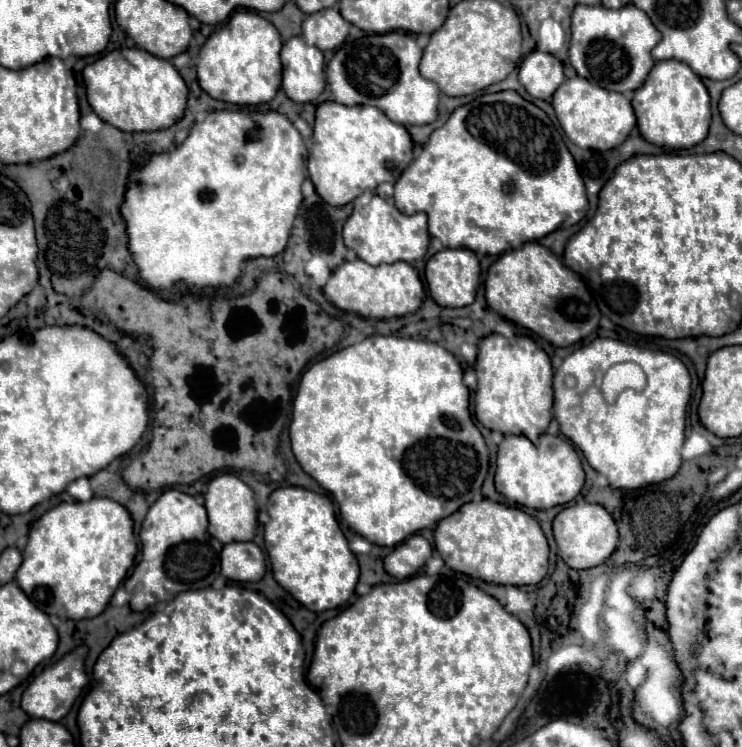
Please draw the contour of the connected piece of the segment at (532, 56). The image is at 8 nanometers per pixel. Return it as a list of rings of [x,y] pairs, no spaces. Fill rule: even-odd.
[[[534,50],[524,58],[518,72],[518,80],[532,98],[550,102],[548,98],[552,98],[556,88],[566,78],[564,78],[562,62],[558,58],[554,58],[552,54]]]

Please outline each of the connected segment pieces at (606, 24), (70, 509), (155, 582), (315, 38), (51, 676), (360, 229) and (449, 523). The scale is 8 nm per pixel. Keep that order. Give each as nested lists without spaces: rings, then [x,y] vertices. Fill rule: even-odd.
[[[634,4],[620,10],[604,6],[576,6],[572,12],[572,38],[570,38],[570,64],[578,76],[590,80],[612,92],[634,92],[652,70],[652,48],[660,42],[660,32]]]
[[[110,498],[62,502],[32,524],[16,582],[46,614],[72,620],[94,618],[134,566],[136,540],[132,532],[128,510]]]
[[[174,488],[162,492],[142,522],[140,542],[142,560],[134,566],[132,576],[124,582],[124,588],[132,596],[130,608],[136,612],[142,612],[156,602],[168,602],[178,592],[208,588],[220,574],[222,544],[208,536],[206,508],[186,492]]]
[[[336,8],[308,14],[302,22],[302,36],[306,44],[312,44],[320,50],[336,50],[338,46],[342,46],[348,30],[350,24],[340,16]]]
[[[76,648],[74,652],[66,654],[60,662],[52,664],[50,668],[44,668],[32,682],[30,686],[24,690],[22,694],[22,710],[30,716],[30,718],[44,718],[50,722],[58,722],[62,720],[68,710],[72,708],[72,704],[76,702],[76,698],[80,696],[82,688],[88,684],[88,676],[84,672],[84,658],[86,658],[86,648]]]
[[[374,194],[366,206],[354,206],[354,212],[344,222],[344,244],[356,252],[356,256],[370,266],[392,264],[398,260],[414,262],[424,258],[430,242],[426,214],[418,212],[412,216],[402,214],[396,206]]]
[[[488,498],[464,504],[464,508],[440,520],[434,544],[446,566],[492,584],[538,584],[548,572],[548,542],[540,524],[524,510],[512,510]]]

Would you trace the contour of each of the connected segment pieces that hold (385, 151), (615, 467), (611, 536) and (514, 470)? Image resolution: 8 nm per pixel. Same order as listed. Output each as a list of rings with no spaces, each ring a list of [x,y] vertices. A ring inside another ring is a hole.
[[[324,102],[318,106],[308,172],[316,192],[326,204],[344,206],[360,196],[360,190],[374,190],[382,182],[396,182],[410,160],[410,134],[378,108],[344,106],[338,102]]]
[[[596,338],[590,344],[578,348],[564,358],[562,366],[554,372],[554,418],[560,424],[560,430],[570,438],[586,456],[588,464],[602,474],[612,488],[634,490],[648,484],[658,484],[672,478],[682,462],[680,450],[684,444],[686,430],[686,406],[690,400],[690,374],[684,362],[668,352],[646,350],[634,344],[626,344],[612,338]],[[620,362],[636,362],[642,366],[648,386],[642,392],[624,392],[614,404],[608,404],[602,396],[600,384],[606,370]]]
[[[574,504],[560,510],[554,518],[554,538],[562,560],[570,568],[594,568],[606,562],[618,546],[618,528],[614,518],[600,504]]]
[[[542,434],[538,444],[530,442],[526,436],[504,436],[502,444],[498,446],[496,458],[496,490],[510,502],[518,506],[546,510],[552,506],[568,504],[578,496],[584,486],[584,470],[574,446],[560,438]]]

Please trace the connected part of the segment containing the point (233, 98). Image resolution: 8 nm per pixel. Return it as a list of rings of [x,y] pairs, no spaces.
[[[238,10],[230,20],[208,36],[198,54],[198,82],[212,98],[232,104],[270,102],[280,88],[282,38],[272,22],[250,10]]]

